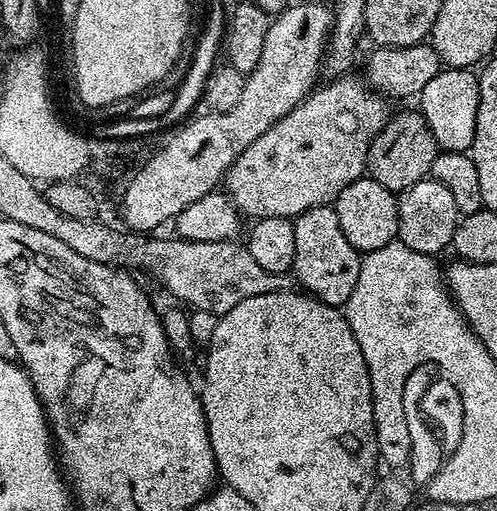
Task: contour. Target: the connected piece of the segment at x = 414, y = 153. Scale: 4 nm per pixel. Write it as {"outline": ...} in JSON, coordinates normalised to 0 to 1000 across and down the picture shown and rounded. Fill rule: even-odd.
{"outline":[[[831,211],[811,217],[809,223],[793,221],[783,241],[753,266],[734,329],[740,346],[771,360],[771,368],[805,376],[865,346],[863,331],[881,297],[879,276],[875,266],[867,266],[859,235],[845,213]]]}

